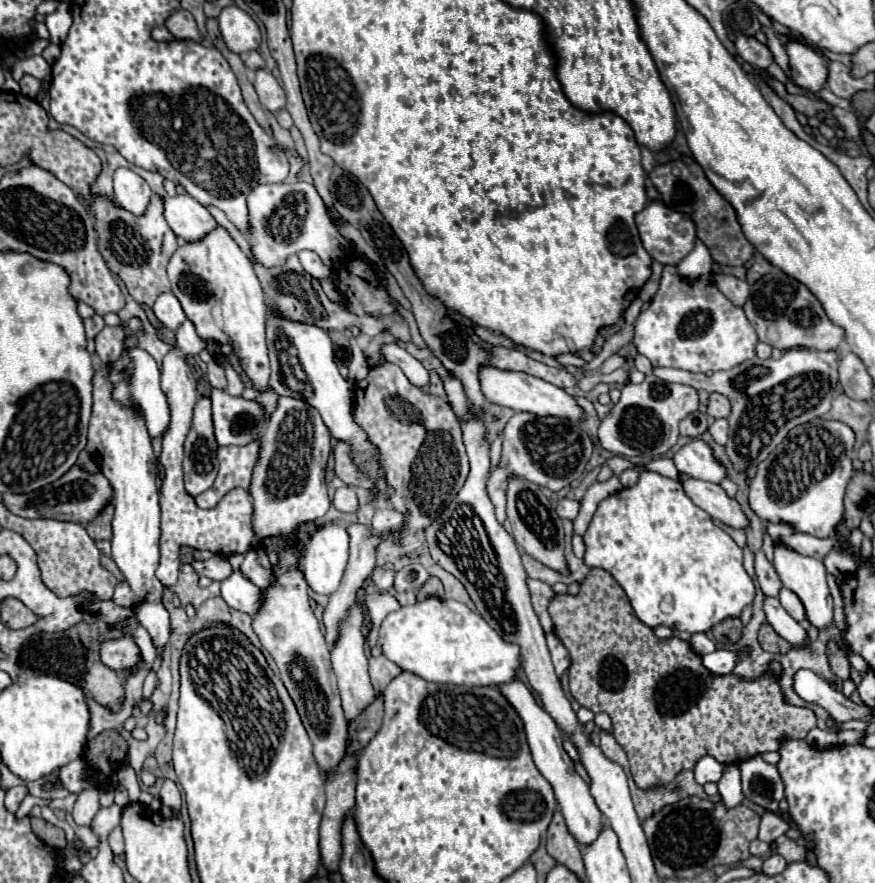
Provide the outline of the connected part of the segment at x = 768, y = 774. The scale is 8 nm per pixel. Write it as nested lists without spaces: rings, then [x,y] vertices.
[[[753,756],[749,760],[743,760],[739,764],[739,770],[743,796],[755,806],[761,806],[763,810],[777,812],[779,802],[785,798],[783,782],[777,768],[761,760],[761,756]]]

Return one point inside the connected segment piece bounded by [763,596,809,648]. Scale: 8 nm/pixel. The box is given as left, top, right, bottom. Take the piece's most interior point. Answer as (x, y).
(784, 625)

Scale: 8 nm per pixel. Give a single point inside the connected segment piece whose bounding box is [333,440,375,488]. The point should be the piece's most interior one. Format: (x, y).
(345, 468)

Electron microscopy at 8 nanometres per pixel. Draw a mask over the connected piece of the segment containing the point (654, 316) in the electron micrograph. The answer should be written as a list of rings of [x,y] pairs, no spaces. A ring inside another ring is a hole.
[[[663,266],[657,294],[651,298],[649,308],[639,312],[639,316],[633,322],[633,344],[641,356],[647,356],[653,366],[669,366],[669,368],[681,368],[689,372],[729,370],[755,356],[753,352],[755,342],[757,342],[755,328],[747,320],[741,306],[735,306],[731,300],[727,300],[713,286],[711,280],[703,282],[703,280],[681,278],[675,266]]]

